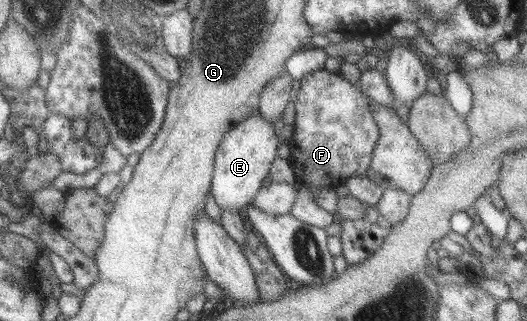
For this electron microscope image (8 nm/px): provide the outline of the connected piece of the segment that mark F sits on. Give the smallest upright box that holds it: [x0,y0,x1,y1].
[287,69,379,201]

